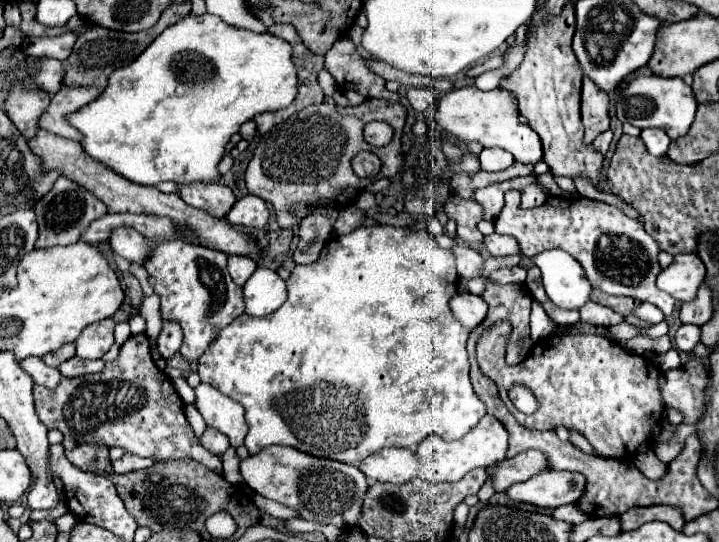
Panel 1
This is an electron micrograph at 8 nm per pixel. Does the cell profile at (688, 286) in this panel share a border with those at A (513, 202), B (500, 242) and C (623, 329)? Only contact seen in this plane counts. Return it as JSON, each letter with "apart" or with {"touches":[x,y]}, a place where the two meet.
{"A":{"touches":[661,289]},"B":"apart","C":"apart"}

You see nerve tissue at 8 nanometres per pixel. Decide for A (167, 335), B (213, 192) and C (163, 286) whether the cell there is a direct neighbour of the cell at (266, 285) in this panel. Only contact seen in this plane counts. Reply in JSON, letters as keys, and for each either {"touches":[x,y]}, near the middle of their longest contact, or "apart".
{"A":"apart","B":"apart","C":{"touches":[243,300]}}

